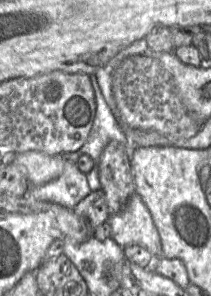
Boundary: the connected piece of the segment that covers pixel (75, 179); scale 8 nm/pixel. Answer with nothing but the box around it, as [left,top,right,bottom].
[26,162,92,209]

